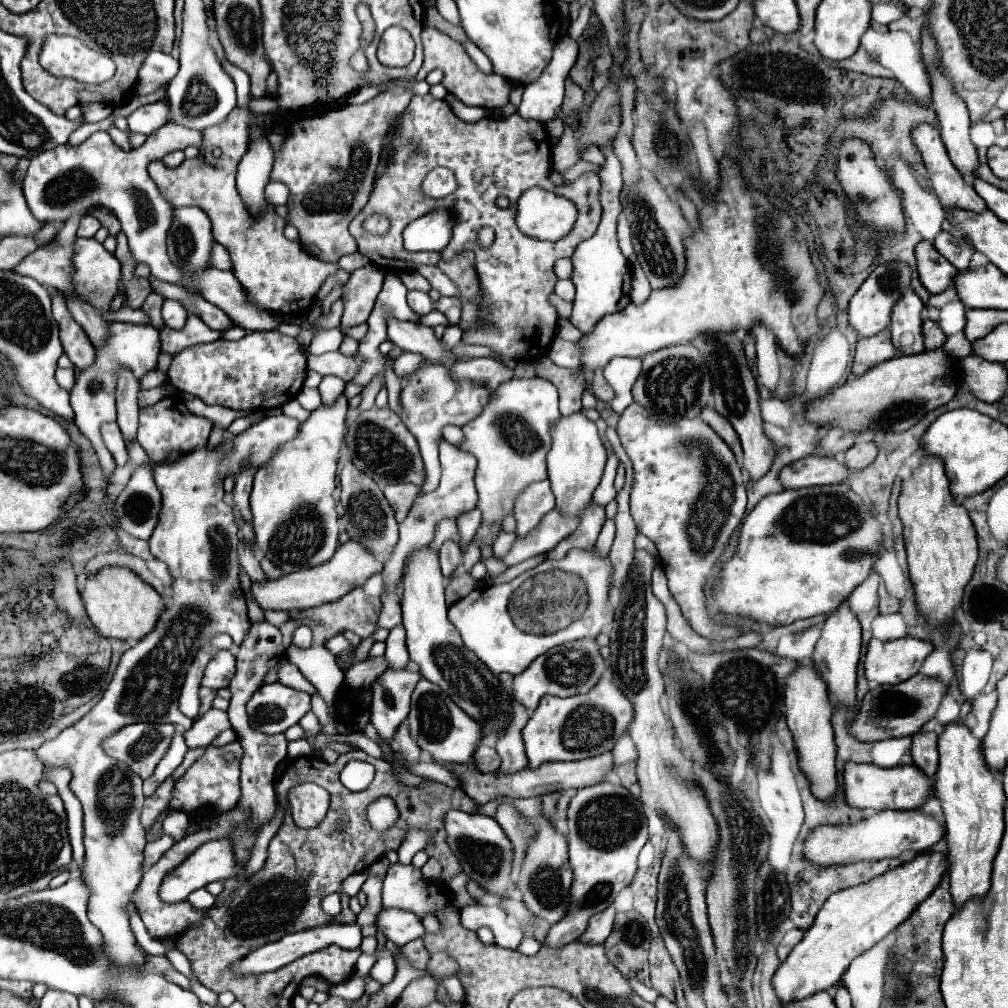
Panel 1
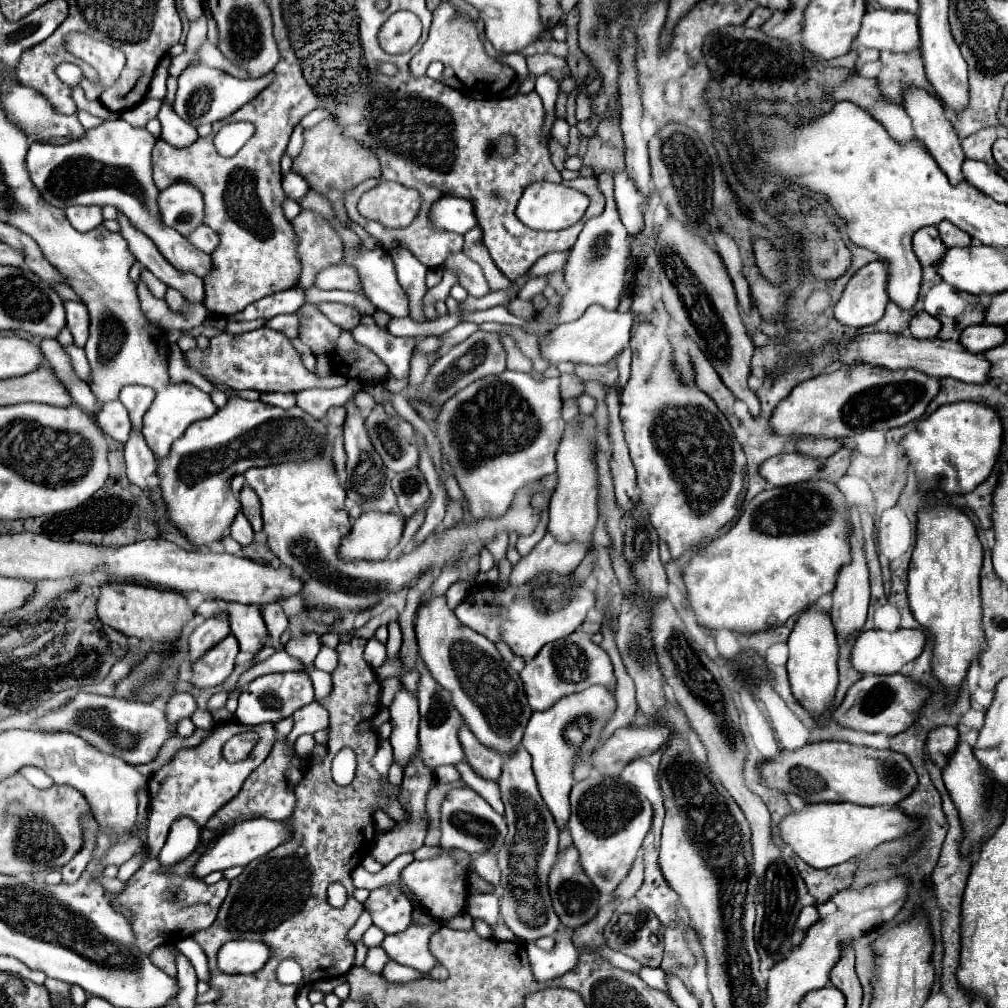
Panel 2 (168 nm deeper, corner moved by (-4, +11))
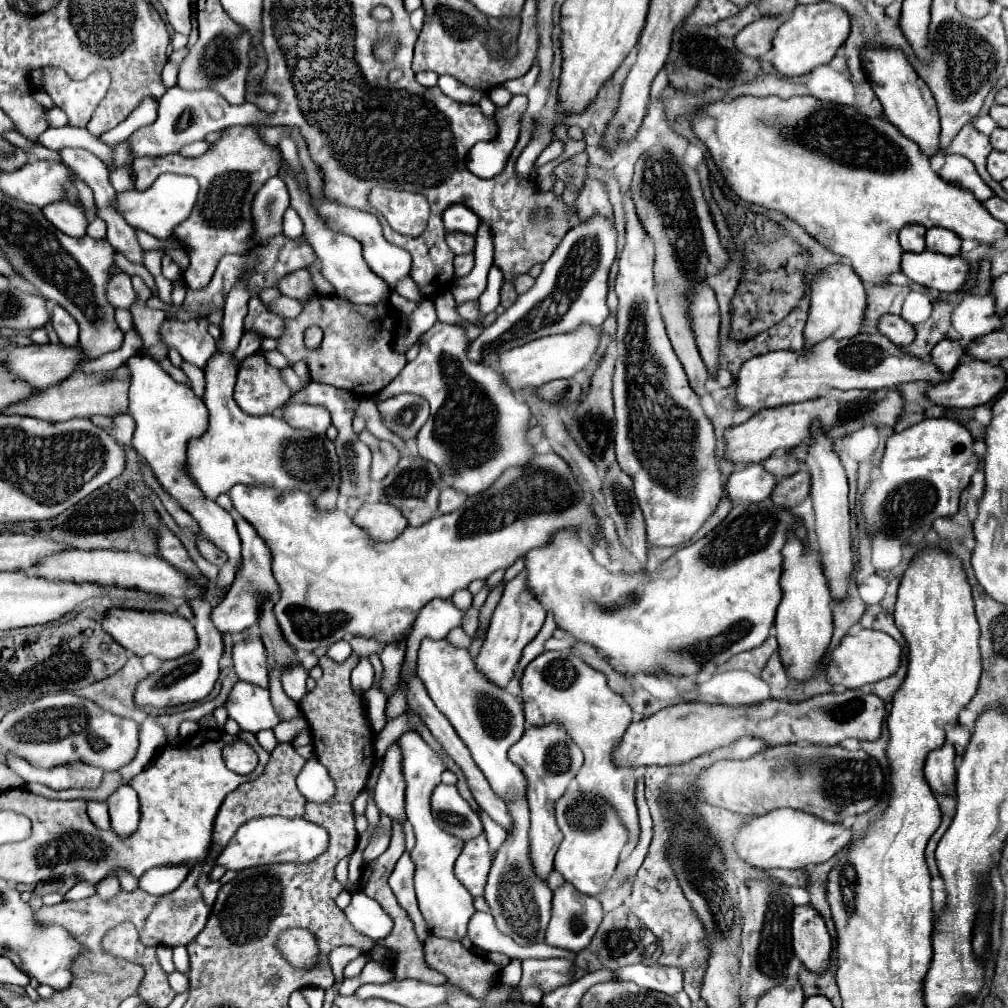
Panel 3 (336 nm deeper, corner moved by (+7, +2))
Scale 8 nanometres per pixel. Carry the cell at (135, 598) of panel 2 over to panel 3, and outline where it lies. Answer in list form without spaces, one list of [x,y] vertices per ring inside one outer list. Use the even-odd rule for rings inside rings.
[[[110,609],[104,619],[104,631],[110,633],[124,649],[132,651],[138,657],[156,655],[158,659],[176,659],[192,653],[196,649],[196,631],[194,625],[180,617],[162,611],[134,611],[134,609]]]

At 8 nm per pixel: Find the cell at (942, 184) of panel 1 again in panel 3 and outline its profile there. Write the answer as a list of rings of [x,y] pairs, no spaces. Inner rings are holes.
[[[866,47],[860,51],[860,59],[866,71],[866,77],[872,85],[872,91],[880,99],[884,107],[884,117],[896,125],[906,137],[916,141],[924,155],[932,157],[938,151],[938,135],[940,121],[936,101],[928,89],[928,85],[918,77],[914,67],[908,63],[902,49],[882,49],[882,47]]]

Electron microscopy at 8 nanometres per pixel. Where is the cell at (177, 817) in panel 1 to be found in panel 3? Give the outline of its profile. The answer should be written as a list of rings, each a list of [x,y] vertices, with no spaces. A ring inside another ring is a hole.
[[[164,865],[164,867],[150,869],[140,879],[140,889],[144,889],[150,895],[156,895],[156,897],[172,893],[186,879],[188,871],[190,869],[184,865]]]

